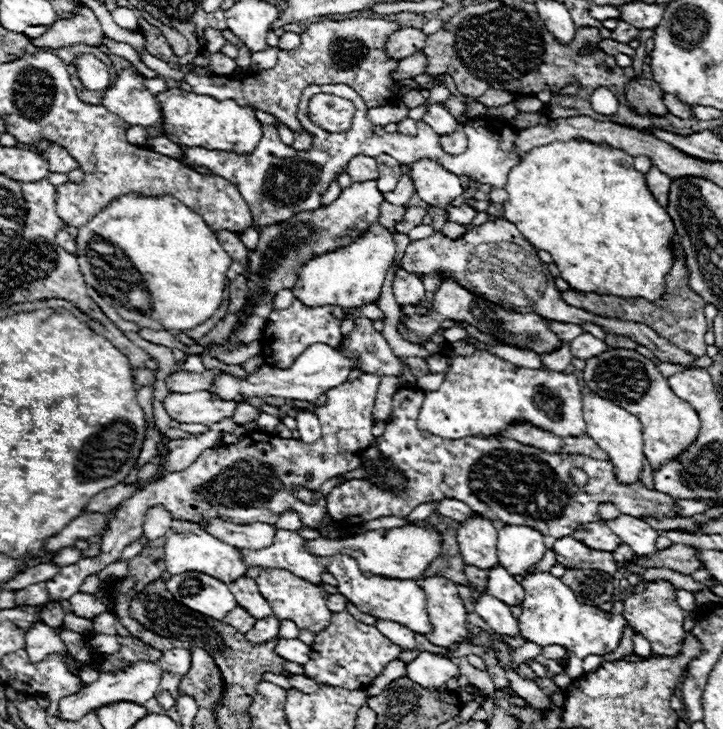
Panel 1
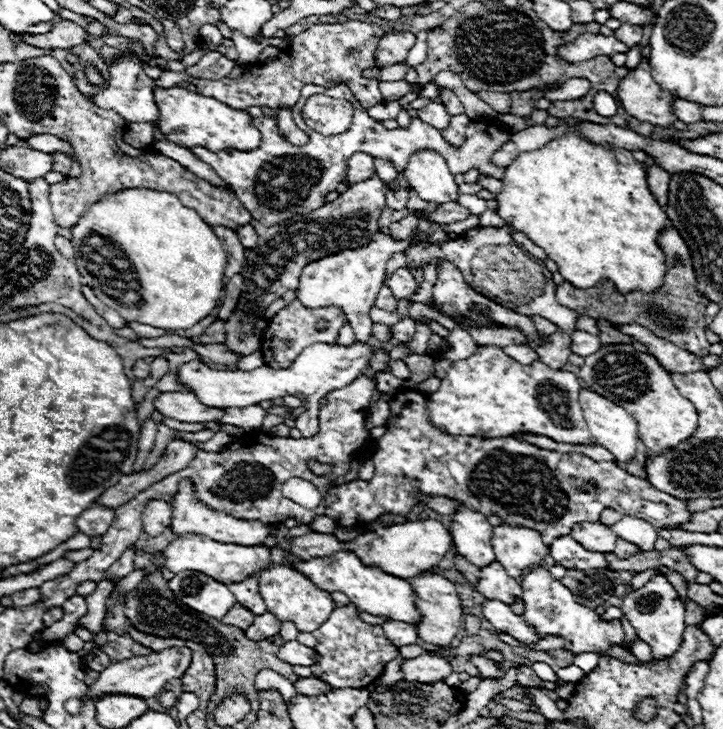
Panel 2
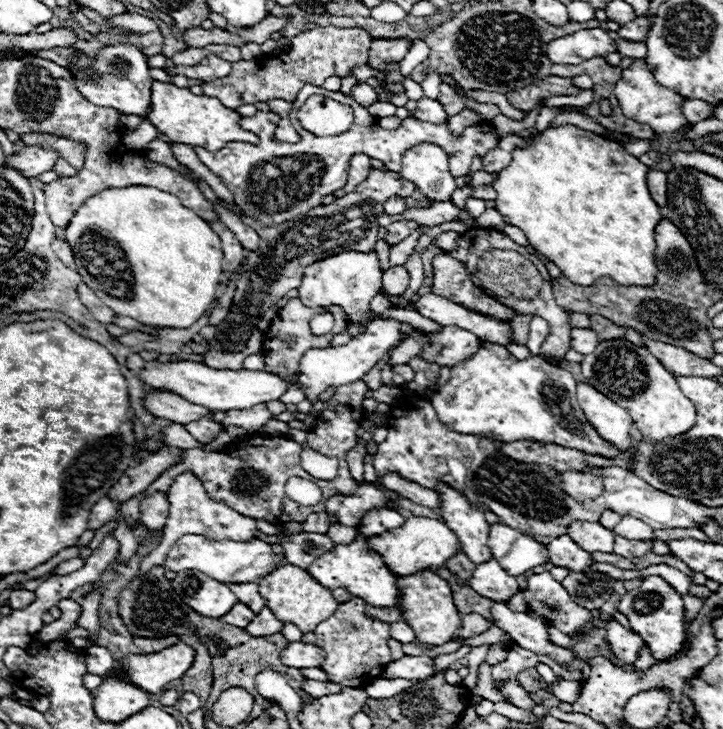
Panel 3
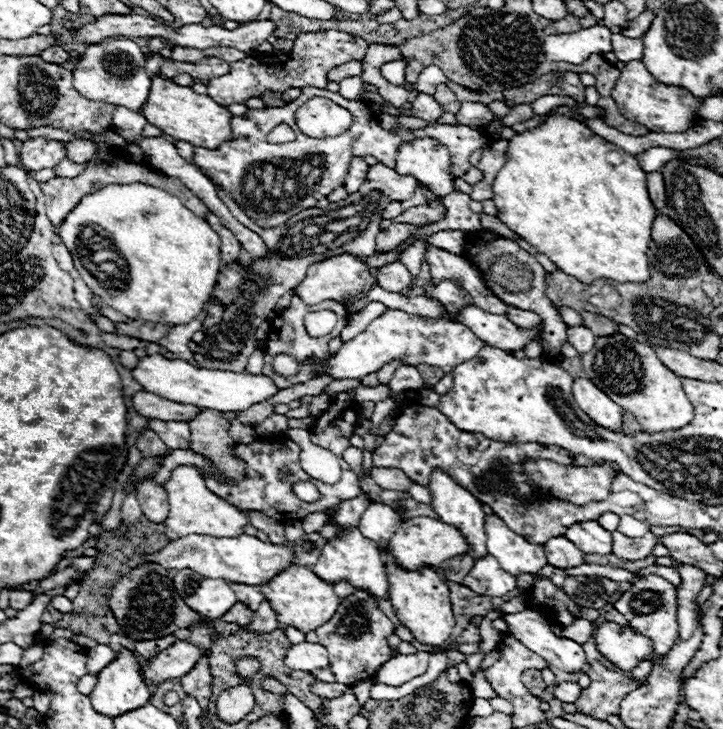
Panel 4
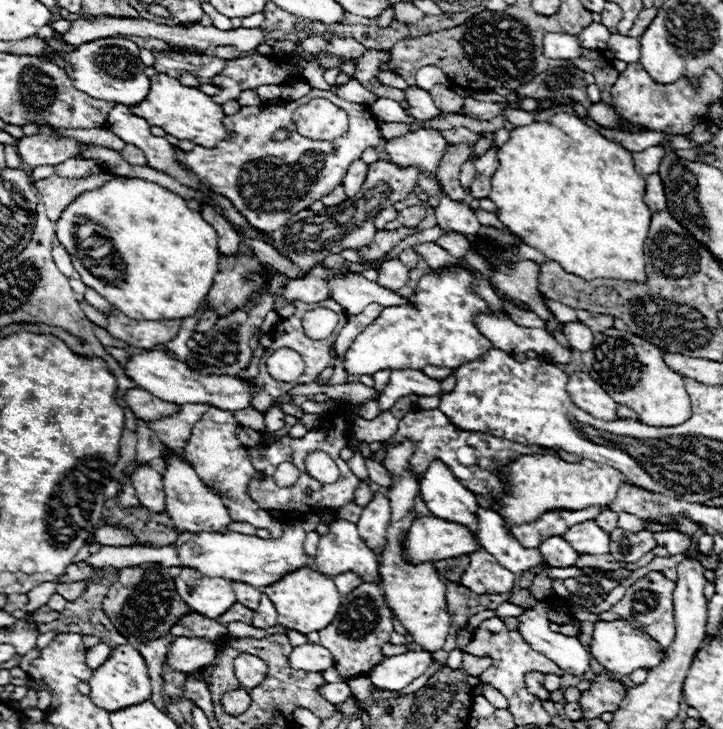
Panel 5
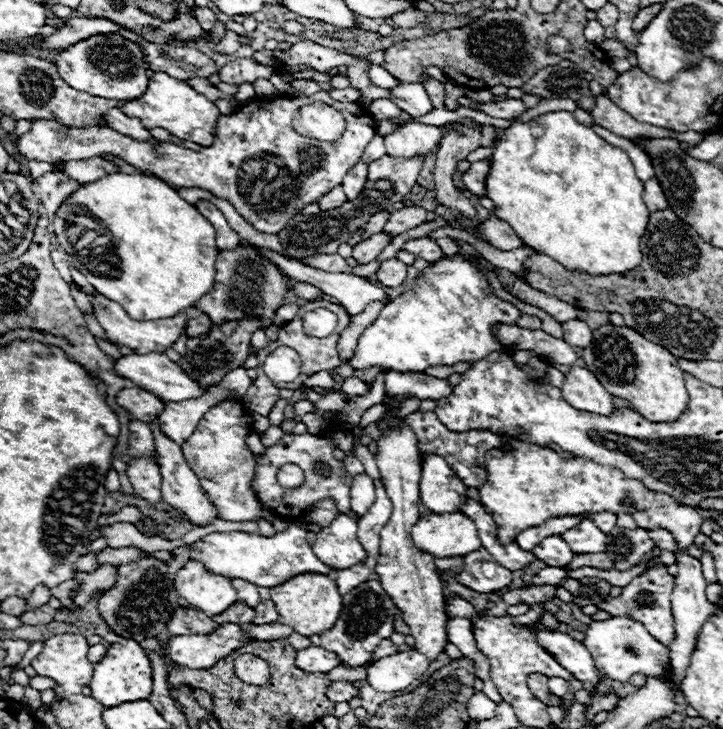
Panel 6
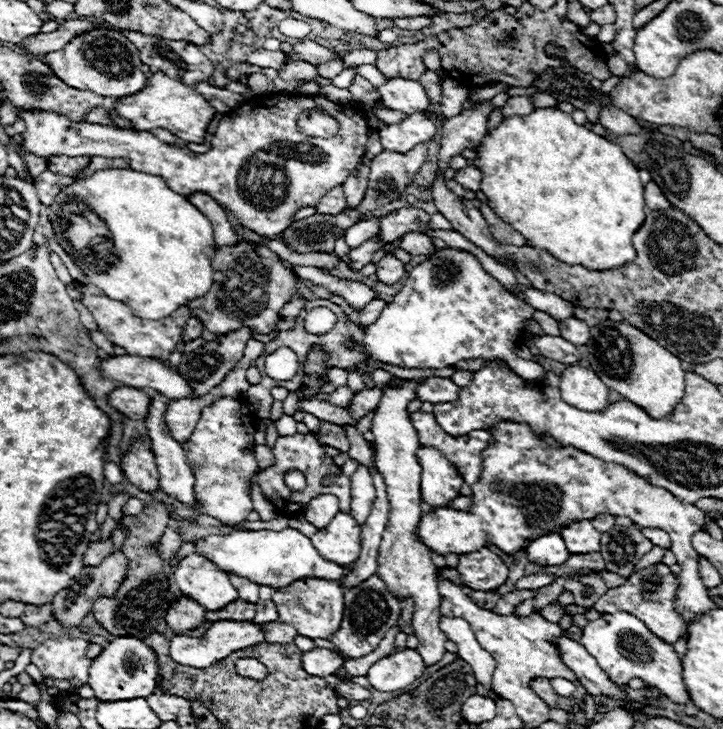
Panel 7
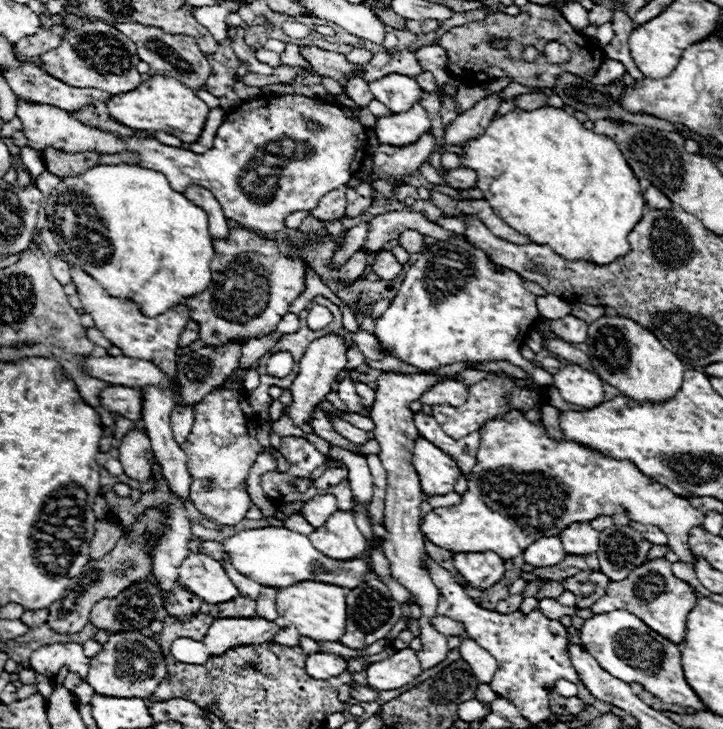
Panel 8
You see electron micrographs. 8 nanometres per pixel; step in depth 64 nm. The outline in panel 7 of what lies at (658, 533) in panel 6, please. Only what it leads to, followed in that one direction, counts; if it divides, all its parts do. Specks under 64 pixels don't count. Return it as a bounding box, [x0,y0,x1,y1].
[640,528,671,549]

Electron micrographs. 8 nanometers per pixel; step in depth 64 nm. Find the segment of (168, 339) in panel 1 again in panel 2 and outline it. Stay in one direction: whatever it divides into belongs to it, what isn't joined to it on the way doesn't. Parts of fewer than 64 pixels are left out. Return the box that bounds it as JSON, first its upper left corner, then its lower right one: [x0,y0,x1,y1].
[126,321,166,338]

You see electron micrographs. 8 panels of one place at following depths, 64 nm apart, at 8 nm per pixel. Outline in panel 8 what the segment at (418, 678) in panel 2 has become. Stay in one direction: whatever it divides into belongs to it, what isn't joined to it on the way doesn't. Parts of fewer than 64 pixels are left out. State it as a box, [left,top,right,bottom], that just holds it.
[368,648,420,690]

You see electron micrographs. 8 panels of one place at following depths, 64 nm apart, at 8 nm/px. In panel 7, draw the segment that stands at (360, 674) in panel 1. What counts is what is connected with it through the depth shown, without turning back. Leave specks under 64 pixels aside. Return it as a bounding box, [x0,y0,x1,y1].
[330,574,400,660]

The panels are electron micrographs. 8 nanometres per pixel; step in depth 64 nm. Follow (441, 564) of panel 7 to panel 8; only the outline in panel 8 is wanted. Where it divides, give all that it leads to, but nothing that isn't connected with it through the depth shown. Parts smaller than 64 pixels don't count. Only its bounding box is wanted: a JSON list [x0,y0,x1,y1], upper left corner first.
[424,536,452,564]

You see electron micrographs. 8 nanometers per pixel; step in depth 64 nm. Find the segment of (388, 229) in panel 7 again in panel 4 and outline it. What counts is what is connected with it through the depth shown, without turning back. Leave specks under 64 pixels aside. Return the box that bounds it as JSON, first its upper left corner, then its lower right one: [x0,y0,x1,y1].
[380,200,444,230]

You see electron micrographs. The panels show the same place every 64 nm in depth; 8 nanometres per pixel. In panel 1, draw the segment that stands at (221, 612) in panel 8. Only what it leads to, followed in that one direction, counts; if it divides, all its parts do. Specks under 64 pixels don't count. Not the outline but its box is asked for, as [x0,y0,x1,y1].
[222,606,256,632]

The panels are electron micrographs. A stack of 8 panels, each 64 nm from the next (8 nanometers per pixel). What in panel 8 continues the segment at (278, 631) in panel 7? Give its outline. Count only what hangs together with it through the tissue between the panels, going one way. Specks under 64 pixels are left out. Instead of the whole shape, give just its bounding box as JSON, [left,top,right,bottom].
[274,628,300,646]

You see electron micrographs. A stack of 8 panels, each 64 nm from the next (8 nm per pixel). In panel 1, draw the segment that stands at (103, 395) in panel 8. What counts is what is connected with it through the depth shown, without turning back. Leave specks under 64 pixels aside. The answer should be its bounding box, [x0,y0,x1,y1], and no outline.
[162,392,238,424]

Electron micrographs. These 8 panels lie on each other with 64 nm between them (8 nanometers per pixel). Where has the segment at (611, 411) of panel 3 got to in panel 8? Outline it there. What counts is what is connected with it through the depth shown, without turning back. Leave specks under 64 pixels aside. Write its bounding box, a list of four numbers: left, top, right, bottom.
[554,364,604,408]

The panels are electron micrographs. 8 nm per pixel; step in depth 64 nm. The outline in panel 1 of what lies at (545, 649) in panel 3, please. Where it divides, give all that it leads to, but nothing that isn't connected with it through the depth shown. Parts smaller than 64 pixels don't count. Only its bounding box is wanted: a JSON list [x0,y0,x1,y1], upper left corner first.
[474,594,522,636]

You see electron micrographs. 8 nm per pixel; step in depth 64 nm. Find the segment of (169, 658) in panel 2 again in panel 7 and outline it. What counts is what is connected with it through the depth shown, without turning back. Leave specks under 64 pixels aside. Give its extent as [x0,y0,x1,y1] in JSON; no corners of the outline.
[170,620,266,668]

